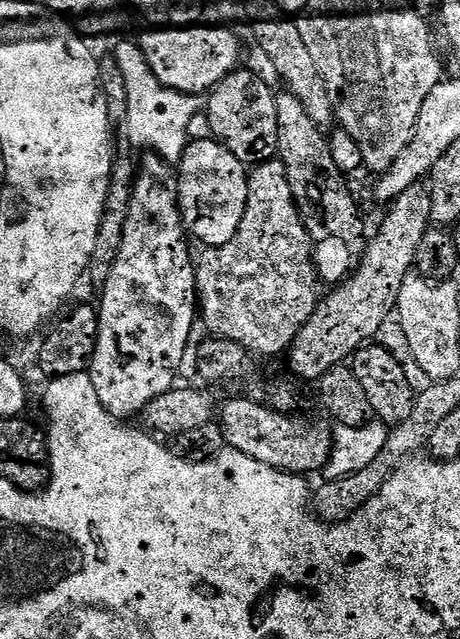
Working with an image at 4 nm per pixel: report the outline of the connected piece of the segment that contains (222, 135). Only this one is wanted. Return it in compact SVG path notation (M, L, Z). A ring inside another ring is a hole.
M236 69L209 93L206 114L208 110L211 135L245 166L253 166L271 161L279 153L278 96L262 77L244 69Z

